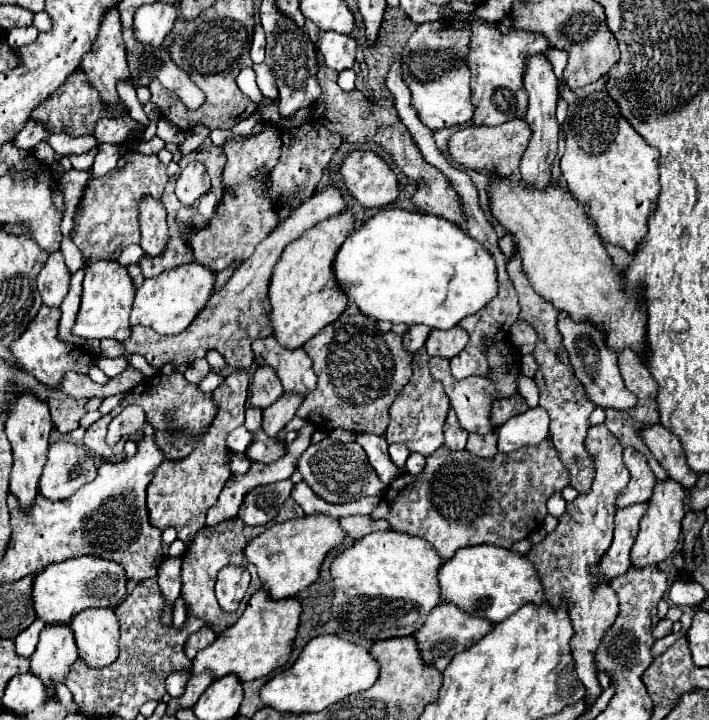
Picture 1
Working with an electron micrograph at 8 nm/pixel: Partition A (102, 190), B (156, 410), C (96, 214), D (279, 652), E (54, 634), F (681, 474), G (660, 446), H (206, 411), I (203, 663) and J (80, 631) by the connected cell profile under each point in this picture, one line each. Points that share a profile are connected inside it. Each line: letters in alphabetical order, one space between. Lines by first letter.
A C
B H
D I
E
F G
J

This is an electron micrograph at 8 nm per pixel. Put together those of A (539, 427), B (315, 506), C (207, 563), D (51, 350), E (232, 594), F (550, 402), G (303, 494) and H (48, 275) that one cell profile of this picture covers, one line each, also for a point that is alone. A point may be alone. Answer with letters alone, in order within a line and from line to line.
A
B G
C
D
E
F
H

